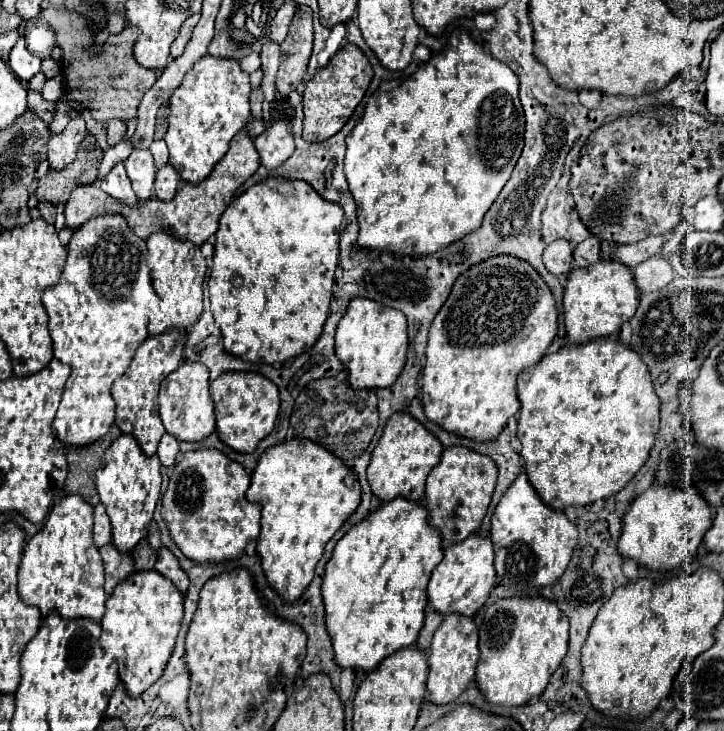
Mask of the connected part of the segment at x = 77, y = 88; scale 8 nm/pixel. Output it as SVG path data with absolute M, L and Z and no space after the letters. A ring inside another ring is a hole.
M42 9L38 17L52 25L52 29L56 31L58 47L64 51L62 75L66 95L56 101L56 113L49 124L51 134L56 135L65 129L72 111L80 113L84 109L88 109L92 117L100 123L110 119L120 119L126 123L132 121L136 117L136 107L142 95L156 83L156 73L140 67L132 59L132 47L138 39L138 29L132 25L124 27L122 33L106 39L100 55L92 55L88 49L96 41L96 31L90 27L92 23L82 13L70 9ZM70 101L76 101L76 105L72 107Z

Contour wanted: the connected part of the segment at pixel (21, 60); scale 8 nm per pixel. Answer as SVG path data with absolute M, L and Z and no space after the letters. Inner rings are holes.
M20 39L14 49L8 55L8 67L22 79L22 81L30 81L38 71L40 71L40 57L32 55L26 45L24 39Z

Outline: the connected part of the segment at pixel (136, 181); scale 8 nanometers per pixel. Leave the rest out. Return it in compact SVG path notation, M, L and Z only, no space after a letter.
M136 149L132 151L132 155L124 161L126 173L132 181L132 189L134 193L144 201L152 197L152 185L154 185L154 175L156 175L156 167L154 167L154 159L152 153L148 149Z

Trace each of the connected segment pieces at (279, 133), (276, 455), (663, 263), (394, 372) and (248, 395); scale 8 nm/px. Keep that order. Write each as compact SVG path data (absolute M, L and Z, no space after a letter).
M276 121L254 139L254 147L260 155L260 165L276 169L294 153L294 137L284 121Z
M290 439L262 453L252 473L252 483L246 491L246 499L250 503L262 505L262 521L260 521L262 529L256 539L256 551L260 555L266 581L274 591L278 591L278 595L286 603L294 603L312 581L314 567L320 561L326 543L344 525L344 521L358 509L360 485L356 473L344 467L340 459L334 459L330 451L324 451L324 447L316 443L304 443L300 439Z
M654 255L652 259L646 259L644 263L636 265L632 269L632 275L634 275L636 287L640 293L658 291L674 279L674 271L672 271L670 263L660 255Z
M356 297L350 301L336 329L336 357L342 361L352 389L370 391L390 387L406 363L406 351L408 327L400 311L364 297Z
M230 371L228 375L220 375L220 379L214 379L210 383L210 393L216 411L218 437L234 451L252 453L258 447L258 443L274 429L278 409L280 409L280 397L276 385L270 379L258 373Z

